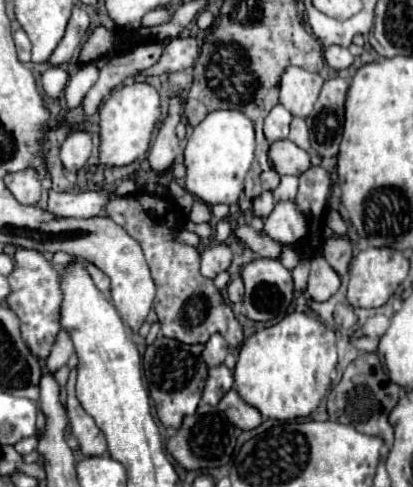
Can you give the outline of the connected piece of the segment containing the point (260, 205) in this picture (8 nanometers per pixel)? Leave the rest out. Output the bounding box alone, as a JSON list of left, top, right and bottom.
[253,192,275,220]

